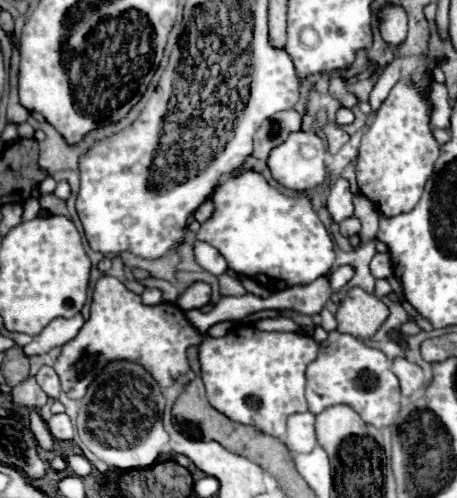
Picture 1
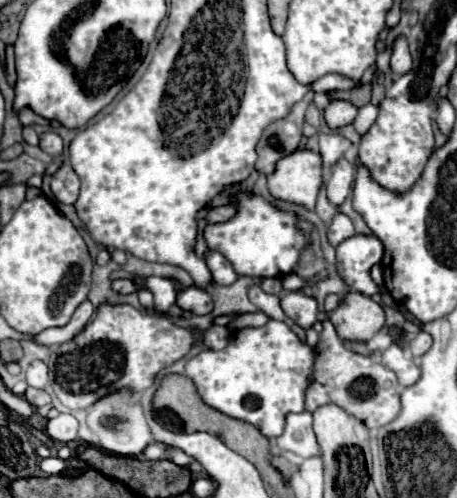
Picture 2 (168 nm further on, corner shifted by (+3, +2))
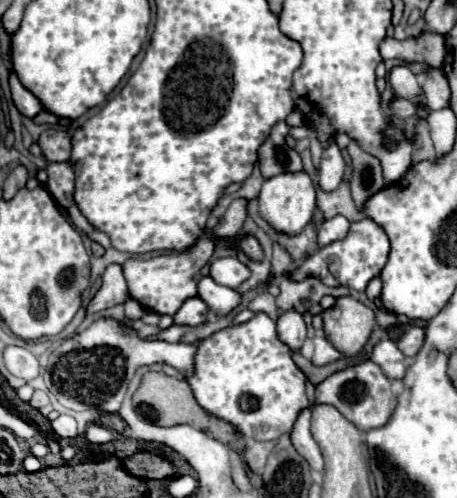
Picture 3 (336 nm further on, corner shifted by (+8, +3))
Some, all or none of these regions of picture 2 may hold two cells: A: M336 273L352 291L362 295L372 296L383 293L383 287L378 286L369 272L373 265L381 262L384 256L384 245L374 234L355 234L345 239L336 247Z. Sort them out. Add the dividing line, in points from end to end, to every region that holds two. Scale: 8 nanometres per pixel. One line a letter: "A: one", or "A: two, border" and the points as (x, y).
A: one

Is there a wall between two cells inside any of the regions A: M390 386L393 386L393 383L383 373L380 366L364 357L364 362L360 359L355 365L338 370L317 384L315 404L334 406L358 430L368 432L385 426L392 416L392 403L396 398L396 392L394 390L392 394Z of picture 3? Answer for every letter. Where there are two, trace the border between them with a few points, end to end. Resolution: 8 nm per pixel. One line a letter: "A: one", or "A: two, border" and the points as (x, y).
A: one

